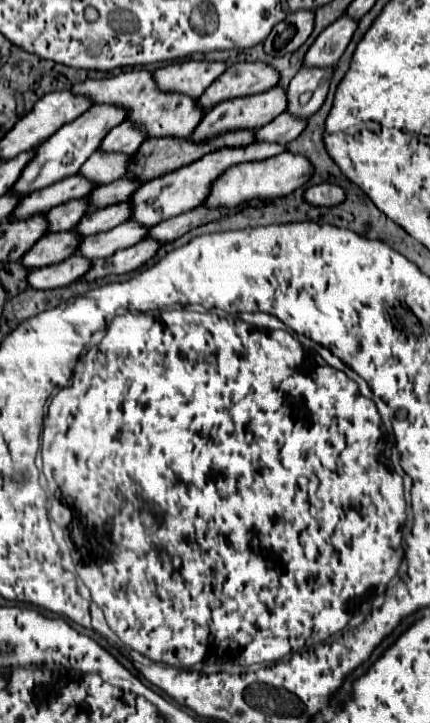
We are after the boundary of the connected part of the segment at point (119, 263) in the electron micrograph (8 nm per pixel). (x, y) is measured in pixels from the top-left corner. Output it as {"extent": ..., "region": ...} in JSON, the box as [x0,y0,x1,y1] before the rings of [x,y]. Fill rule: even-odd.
{"extent":[81,239,161,281],"region":[[[143,239],[133,247],[113,253],[107,259],[91,261],[91,269],[81,277],[81,281],[95,281],[95,279],[101,279],[107,275],[121,275],[121,273],[135,271],[137,267],[145,265],[157,253],[159,247],[161,247],[161,243],[157,243],[153,239]]]}

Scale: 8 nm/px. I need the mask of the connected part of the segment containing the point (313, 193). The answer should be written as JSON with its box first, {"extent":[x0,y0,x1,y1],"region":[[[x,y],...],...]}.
{"extent":[303,183,345,207],"region":[[[319,183],[319,185],[307,187],[303,197],[311,205],[331,207],[331,205],[337,205],[337,203],[341,203],[345,199],[345,191],[341,187],[337,187],[337,185],[331,185],[331,183]]]}

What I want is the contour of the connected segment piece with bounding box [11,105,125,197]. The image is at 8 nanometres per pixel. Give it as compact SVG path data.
M91 105L83 115L79 115L75 121L65 123L59 131L55 131L47 141L43 141L39 145L39 149L35 149L33 161L27 163L27 167L23 169L21 177L15 181L11 193L25 197L33 191L39 191L51 183L57 183L65 177L77 175L79 167L91 157L91 153L95 153L103 141L103 137L109 133L111 127L123 123L123 109L119 107L111 107L111 105Z

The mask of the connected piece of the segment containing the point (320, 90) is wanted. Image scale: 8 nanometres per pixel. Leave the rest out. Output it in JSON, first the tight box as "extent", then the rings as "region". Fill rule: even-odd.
{"extent":[285,69,333,119],"region":[[[301,69],[285,89],[287,113],[307,119],[323,105],[333,69]]]}

